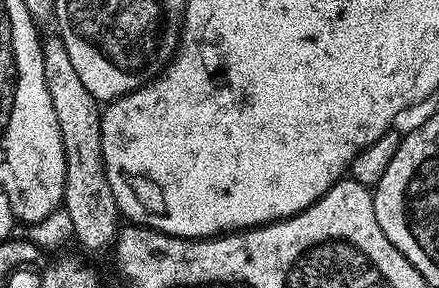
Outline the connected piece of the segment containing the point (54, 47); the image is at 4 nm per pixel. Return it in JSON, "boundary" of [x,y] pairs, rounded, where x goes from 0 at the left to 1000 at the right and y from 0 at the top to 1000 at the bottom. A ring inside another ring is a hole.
{"boundary":[[[137,128],[103,132],[93,149],[96,257],[103,267],[107,333],[114,337],[116,375],[123,378],[123,410],[139,462],[141,521],[148,531],[148,681],[144,726],[153,750],[162,750],[166,781],[164,823],[194,868],[246,872],[260,851],[271,795],[271,733],[253,646],[244,639],[239,576],[230,566],[230,441],[226,434],[226,358],[198,319],[189,278],[162,226],[162,194],[153,194],[153,167],[141,153]]]}

